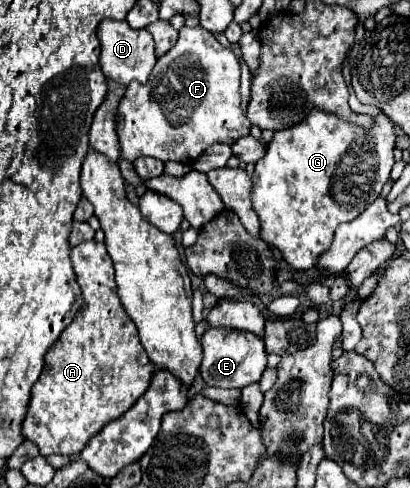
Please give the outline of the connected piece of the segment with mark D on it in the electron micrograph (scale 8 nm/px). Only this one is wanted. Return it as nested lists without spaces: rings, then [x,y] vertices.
[[[102,21],[98,25],[98,39],[102,45],[100,51],[100,69],[106,75],[106,79],[114,81],[114,83],[122,83],[128,85],[130,81],[138,81],[138,83],[146,83],[154,65],[156,65],[156,55],[154,55],[154,41],[152,35],[142,29],[142,31],[134,31],[130,29],[130,25],[126,21]]]

